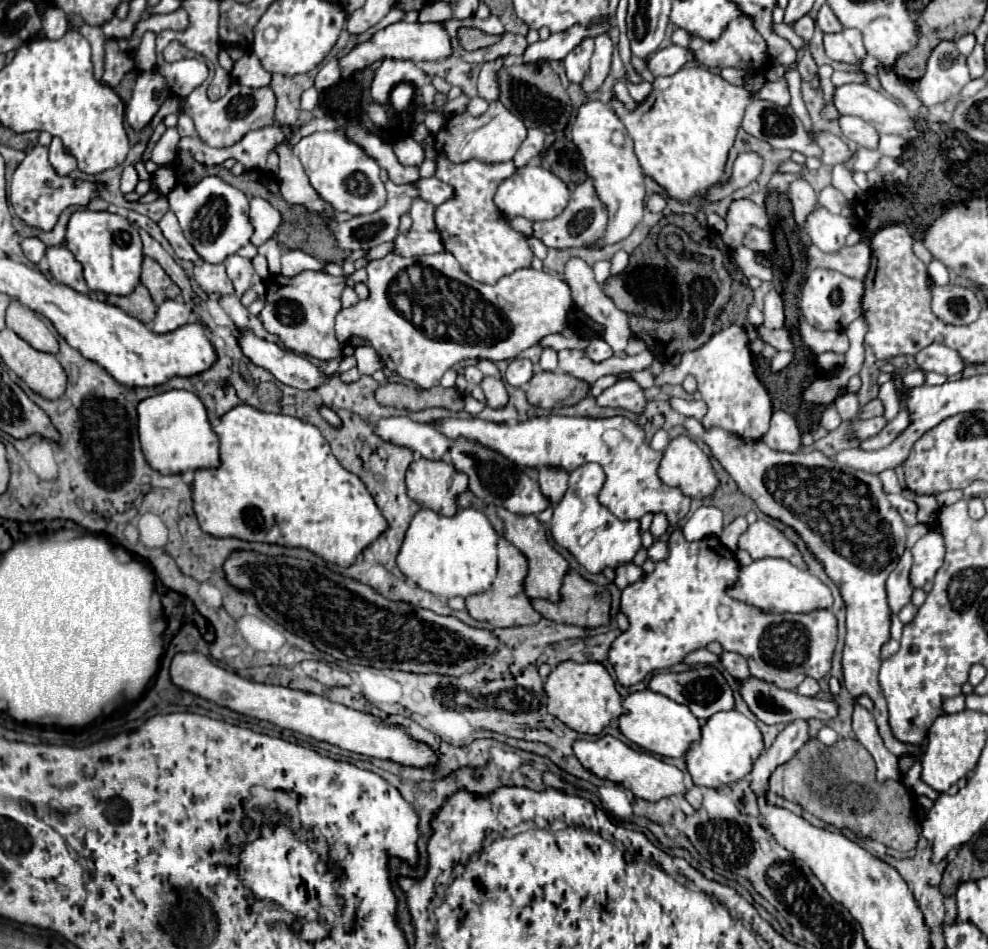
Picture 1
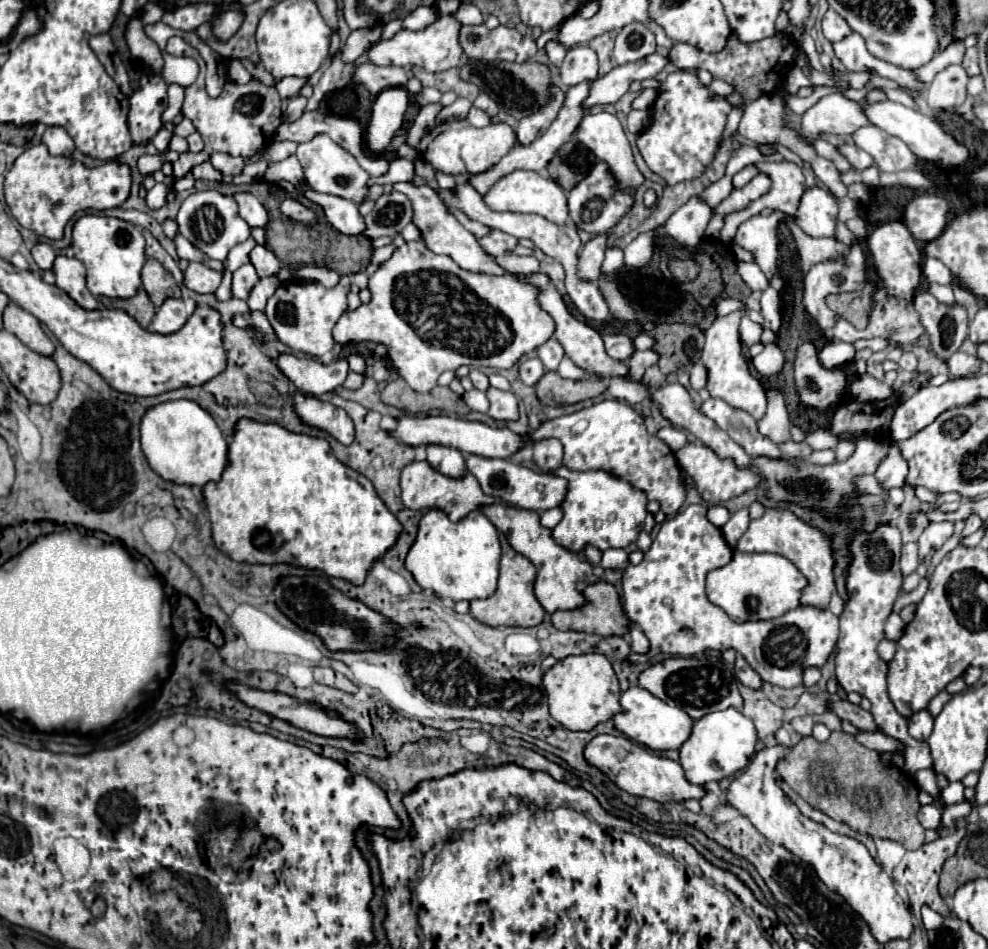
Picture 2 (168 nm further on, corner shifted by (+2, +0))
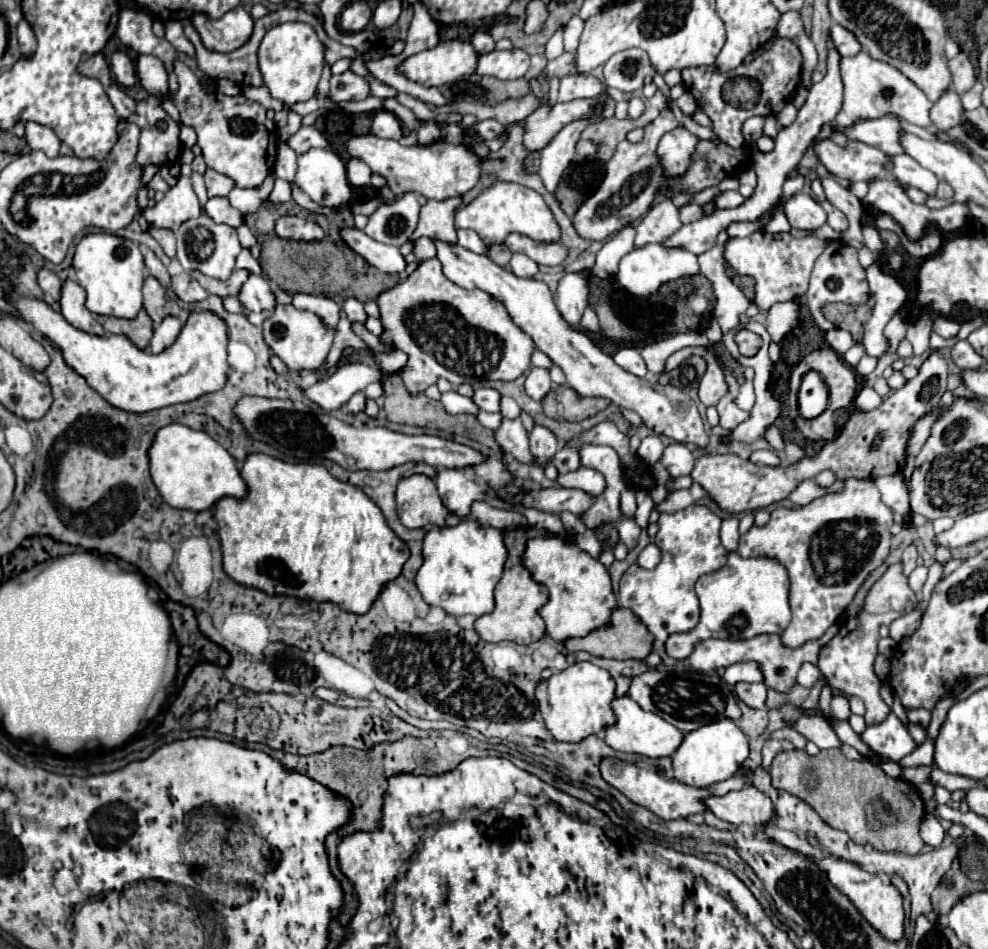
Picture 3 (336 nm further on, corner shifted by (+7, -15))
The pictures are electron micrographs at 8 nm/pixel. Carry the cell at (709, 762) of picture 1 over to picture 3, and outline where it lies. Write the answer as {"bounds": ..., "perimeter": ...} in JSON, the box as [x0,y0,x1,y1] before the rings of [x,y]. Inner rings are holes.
{"bounds":[673,719,749,787],"perimeter":[[[721,719],[685,735],[681,747],[673,753],[673,775],[683,785],[709,787],[729,779],[731,775],[737,775],[747,757],[749,757],[747,735],[731,719]]]}

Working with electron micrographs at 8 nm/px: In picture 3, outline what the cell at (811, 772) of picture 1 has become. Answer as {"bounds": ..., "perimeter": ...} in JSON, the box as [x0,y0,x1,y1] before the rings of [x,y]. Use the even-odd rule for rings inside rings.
{"bounds":[769,749,925,855],"perimeter":[[[795,749],[779,753],[769,773],[775,789],[787,791],[811,805],[829,827],[847,831],[857,845],[871,845],[877,851],[899,849],[905,855],[917,855],[925,845],[919,837],[925,807],[915,785],[887,777],[873,763],[847,759],[839,749],[823,749],[817,757]]]}

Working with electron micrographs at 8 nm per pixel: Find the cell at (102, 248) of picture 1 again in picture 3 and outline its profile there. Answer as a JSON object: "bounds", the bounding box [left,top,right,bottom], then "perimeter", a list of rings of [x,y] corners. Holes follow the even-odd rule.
{"bounds":[73,233,145,319],"perimeter":[[[89,233],[75,247],[73,267],[77,273],[77,283],[87,291],[85,305],[91,313],[133,319],[141,311],[145,265],[139,243],[117,237],[113,233]]]}

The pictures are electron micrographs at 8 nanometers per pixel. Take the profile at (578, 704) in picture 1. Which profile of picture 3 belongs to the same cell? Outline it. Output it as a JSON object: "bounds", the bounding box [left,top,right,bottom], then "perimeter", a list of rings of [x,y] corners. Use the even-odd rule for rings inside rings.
{"bounds":[535,663,615,743],"perimeter":[[[575,663],[551,675],[547,681],[539,683],[535,697],[545,725],[557,741],[579,743],[587,735],[615,725],[615,713],[611,709],[611,701],[615,699],[615,681],[605,669],[593,663]]]}

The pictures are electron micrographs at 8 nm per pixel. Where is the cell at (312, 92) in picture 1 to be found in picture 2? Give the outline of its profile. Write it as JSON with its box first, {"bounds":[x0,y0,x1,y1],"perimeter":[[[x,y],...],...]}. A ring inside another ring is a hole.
{"bounds":[284,96,307,122],"perimeter":[[[303,96],[293,97],[287,107],[286,113],[284,115],[285,121],[294,122],[299,119],[304,113],[307,105],[307,99]]]}

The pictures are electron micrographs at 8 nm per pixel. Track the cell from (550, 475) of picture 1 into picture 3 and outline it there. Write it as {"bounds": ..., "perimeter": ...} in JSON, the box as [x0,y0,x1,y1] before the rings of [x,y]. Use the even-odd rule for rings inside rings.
{"bounds":[529,425,557,467],"perimeter":[[[535,425],[535,429],[529,435],[529,441],[531,441],[531,453],[535,457],[535,463],[541,465],[541,467],[549,465],[553,455],[555,455],[555,451],[557,451],[555,435],[547,427]]]}

